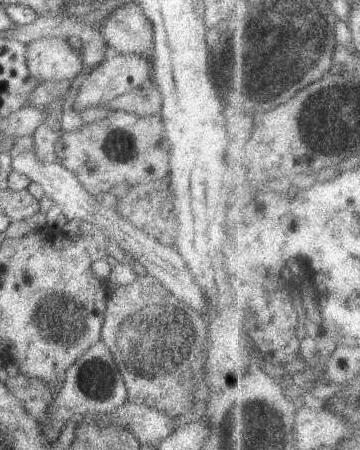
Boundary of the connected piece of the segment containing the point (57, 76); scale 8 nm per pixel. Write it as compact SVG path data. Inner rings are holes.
M46 37L26 46L29 76L38 84L68 80L72 85L74 79L86 69L82 52L74 51L67 38Z

